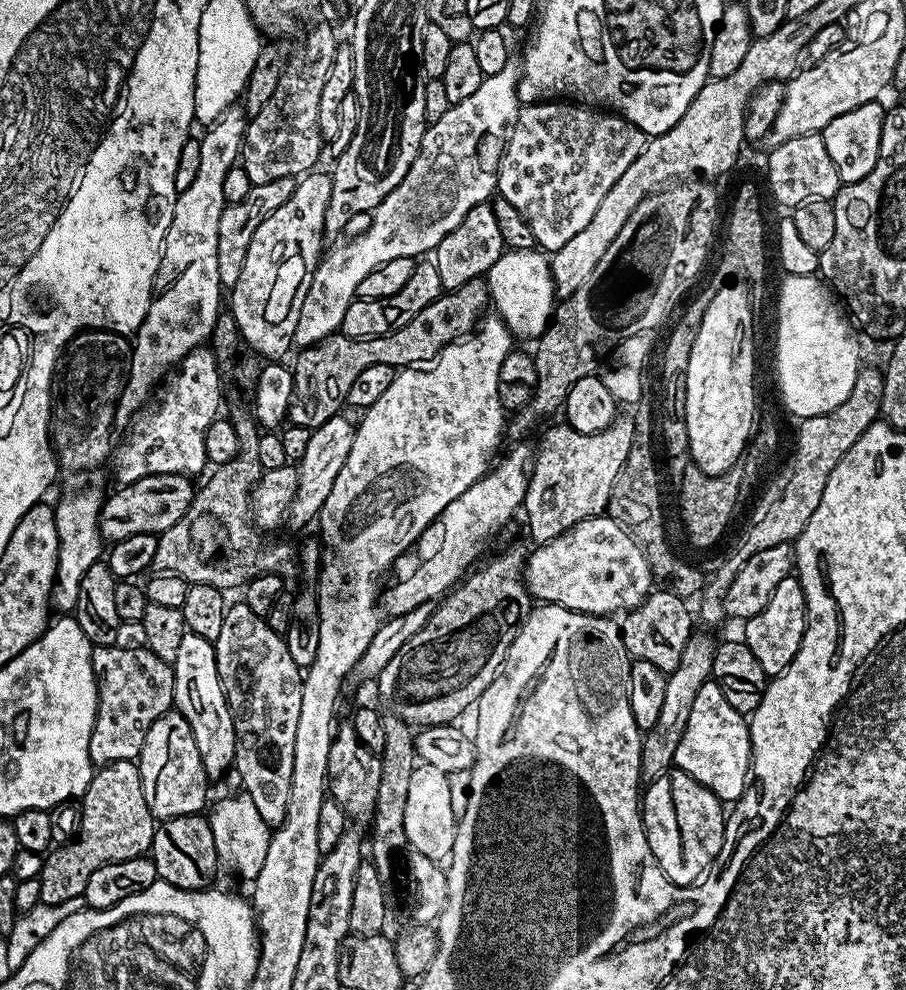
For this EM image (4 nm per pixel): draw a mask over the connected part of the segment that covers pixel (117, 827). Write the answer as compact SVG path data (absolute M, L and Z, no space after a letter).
M136 760L110 762L97 767L79 805L78 835L66 844L53 847L44 856L44 865L38 877L41 904L61 904L70 902L70 898L83 896L86 882L90 882L90 874L94 874L98 866L143 856L154 842L158 820L150 806L146 806L140 766Z

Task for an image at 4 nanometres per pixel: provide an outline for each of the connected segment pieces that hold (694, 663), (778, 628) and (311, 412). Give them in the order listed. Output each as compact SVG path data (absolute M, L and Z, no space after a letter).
M697 631L682 649L682 658L672 672L667 673L666 694L662 701L662 710L658 713L658 722L643 733L641 746L641 781L651 782L674 765L674 754L678 751L678 742L686 734L686 722L690 722L690 709L694 707L694 698L698 690L712 679L714 654L717 641L711 640L706 633Z
M790 575L782 578L780 585L774 589L774 594L770 594L770 602L766 602L765 608L759 614L754 614L754 618L743 621L742 639L750 646L754 658L758 658L765 676L769 678L781 676L790 666L790 662L794 662L794 654L798 654L802 646L807 625L804 591L799 579L795 575Z
M481 278L458 286L453 292L444 292L426 310L414 314L406 326L385 336L371 336L359 340L353 336L333 334L317 344L301 347L300 357L292 368L294 399L288 411L288 420L298 426L317 428L334 418L345 407L348 391L354 378L370 366L390 366L397 370L413 366L424 366L435 361L442 349L468 335L479 325L489 307L488 281Z

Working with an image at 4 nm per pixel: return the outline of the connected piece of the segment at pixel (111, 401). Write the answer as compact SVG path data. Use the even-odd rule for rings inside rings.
M85 330L76 333L63 352L60 353L58 362L56 363L56 374L52 378L52 407L54 409L55 419L58 421L65 420L65 424L53 423L50 428L50 439L52 441L52 450L56 454L58 468L61 473L64 472L88 472L91 468L96 468L100 463L109 459L110 453L114 448L114 440L108 437L108 431L114 428L116 419L116 403L120 400L120 391L124 388L124 382L128 374L128 364L132 360L132 344L127 335L114 332L111 330Z

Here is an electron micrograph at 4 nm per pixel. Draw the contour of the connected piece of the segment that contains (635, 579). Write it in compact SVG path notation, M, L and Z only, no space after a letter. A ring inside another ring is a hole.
M607 514L586 518L558 538L533 549L526 556L524 582L528 586L528 595L545 604L557 604L579 614L611 617L616 614L614 612L631 612L653 591L654 577L644 551L636 545L636 539Z

